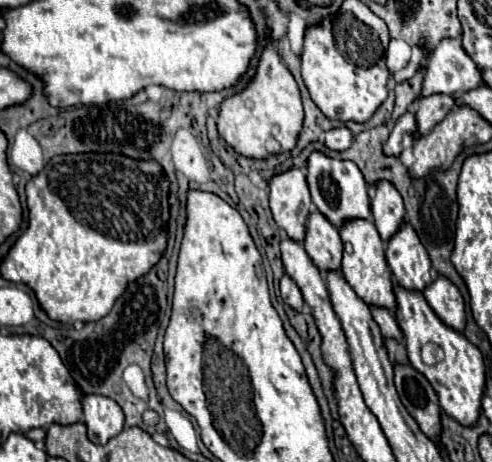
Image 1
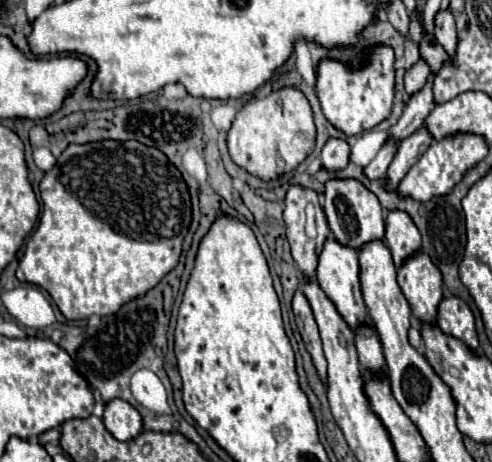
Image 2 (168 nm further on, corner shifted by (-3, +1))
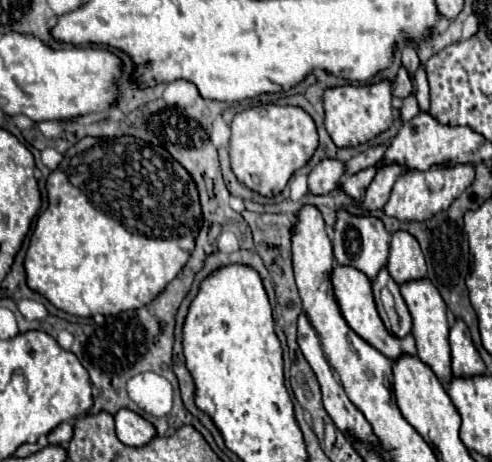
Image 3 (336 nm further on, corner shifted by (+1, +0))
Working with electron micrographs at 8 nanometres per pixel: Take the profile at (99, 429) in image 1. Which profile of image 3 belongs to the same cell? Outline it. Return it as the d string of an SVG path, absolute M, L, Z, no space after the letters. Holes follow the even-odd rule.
M121 408L115 414L115 432L117 438L127 446L143 446L155 436L153 424L127 408Z

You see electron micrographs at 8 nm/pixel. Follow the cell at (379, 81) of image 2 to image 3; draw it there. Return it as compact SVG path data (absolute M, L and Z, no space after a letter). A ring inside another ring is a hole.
M381 80L371 86L335 86L327 88L323 94L325 108L325 128L333 142L341 148L357 146L375 138L379 132L387 130L393 124L393 106L391 106L391 82Z

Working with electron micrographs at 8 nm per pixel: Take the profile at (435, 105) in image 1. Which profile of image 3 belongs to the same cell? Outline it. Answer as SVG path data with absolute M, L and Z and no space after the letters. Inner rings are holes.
M397 162L393 164L387 164L383 168L377 170L377 176L373 178L371 186L367 188L365 192L365 198L363 198L363 206L367 210L377 210L377 208L383 208L389 200L389 194L391 194L391 188L395 184L395 180L405 172L405 168Z

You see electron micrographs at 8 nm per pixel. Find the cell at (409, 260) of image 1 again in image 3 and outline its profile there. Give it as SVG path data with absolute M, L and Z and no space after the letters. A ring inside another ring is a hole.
M421 278L421 280L409 280L405 284L401 284L401 296L407 302L407 308L413 316L413 336L417 342L417 356L433 368L433 372L447 382L451 378L451 354L449 354L449 322L447 322L447 306L441 300L441 294L437 292L437 288L431 284L429 278Z

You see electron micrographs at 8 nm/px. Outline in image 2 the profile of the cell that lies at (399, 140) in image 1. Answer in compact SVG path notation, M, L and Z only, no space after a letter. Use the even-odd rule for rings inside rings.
M385 143L385 145L379 149L379 153L375 155L375 159L363 169L363 173L365 173L369 179L383 179L387 167L389 167L393 155L395 155L395 151L397 151L397 143Z

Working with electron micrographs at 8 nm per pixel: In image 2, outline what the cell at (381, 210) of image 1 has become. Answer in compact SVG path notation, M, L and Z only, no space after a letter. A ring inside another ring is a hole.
M389 211L385 225L385 243L395 259L395 267L401 267L409 257L421 251L421 235L415 223L403 211Z

